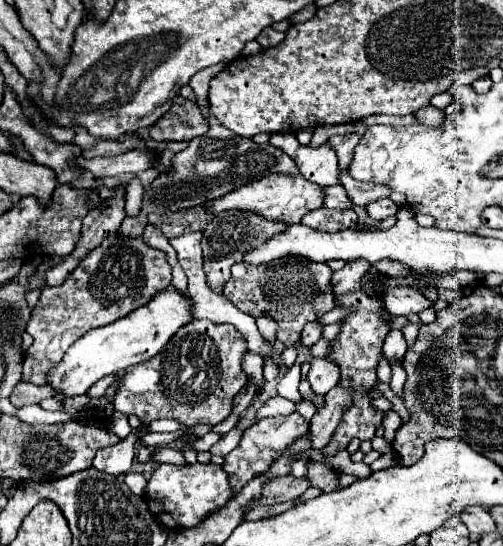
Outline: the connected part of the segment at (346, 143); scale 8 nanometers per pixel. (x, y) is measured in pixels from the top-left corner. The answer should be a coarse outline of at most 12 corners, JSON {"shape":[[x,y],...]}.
{"shape":[[362,121],[351,134],[327,141],[340,171],[349,168],[353,150],[366,130]]}

